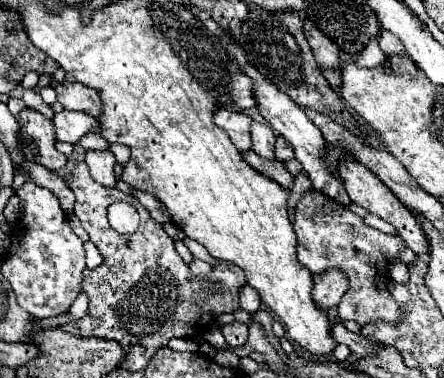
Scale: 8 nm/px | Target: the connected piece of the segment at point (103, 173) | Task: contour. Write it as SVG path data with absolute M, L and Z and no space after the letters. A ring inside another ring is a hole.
M88 150L86 152L86 164L90 168L92 178L102 184L102 186L114 186L116 174L114 174L114 164L116 158L110 150Z

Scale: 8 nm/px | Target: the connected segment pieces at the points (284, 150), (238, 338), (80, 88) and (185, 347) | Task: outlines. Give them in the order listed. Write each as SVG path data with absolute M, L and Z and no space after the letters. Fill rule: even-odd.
M276 138L276 148L274 148L274 154L278 160L286 162L286 160L292 160L294 158L294 152L292 152L292 146L284 140L284 138Z
M234 320L232 324L222 326L222 334L224 334L228 346L242 346L248 338L248 328L242 322Z
M62 82L62 84L54 84L54 90L58 94L58 102L66 108L66 110L82 110L94 118L100 116L100 98L98 92L92 88L86 88L80 82Z
M172 338L169 340L167 346L176 351L197 352L199 349L199 346L196 343L188 339Z

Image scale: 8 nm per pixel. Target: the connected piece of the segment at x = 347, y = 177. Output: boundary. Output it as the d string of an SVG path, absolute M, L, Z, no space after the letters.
M340 160L338 174L340 174L340 178L342 178L344 186L346 186L346 192L348 192L350 200L352 200L354 204L364 206L364 208L370 210L372 214L376 214L376 216L380 216L382 220L394 224L396 230L398 230L398 236L402 236L402 238L406 240L406 244L408 244L408 248L410 248L412 252L416 252L416 254L426 254L426 252L428 252L426 236L424 236L420 224L416 222L414 214L388 190L388 186L386 186L384 182L380 182L380 178L378 178L374 172L370 172L364 164L358 164L356 160Z

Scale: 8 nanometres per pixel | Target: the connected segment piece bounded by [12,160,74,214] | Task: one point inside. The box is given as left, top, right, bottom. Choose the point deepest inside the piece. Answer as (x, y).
(26, 171)

